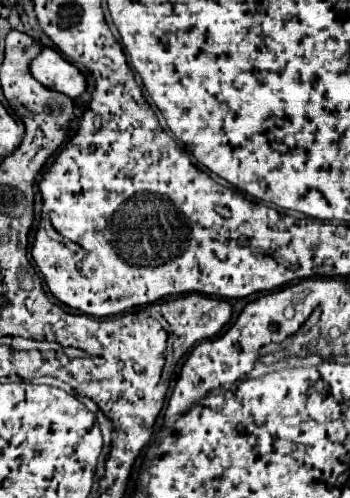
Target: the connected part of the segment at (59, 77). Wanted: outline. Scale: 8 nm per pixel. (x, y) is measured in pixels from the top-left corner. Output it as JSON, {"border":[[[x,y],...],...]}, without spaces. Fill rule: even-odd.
{"border":[[[44,48],[30,62],[28,68],[30,68],[30,74],[40,84],[44,84],[50,90],[62,92],[70,98],[78,98],[86,90],[86,78],[80,74],[80,70],[52,48]]]}

